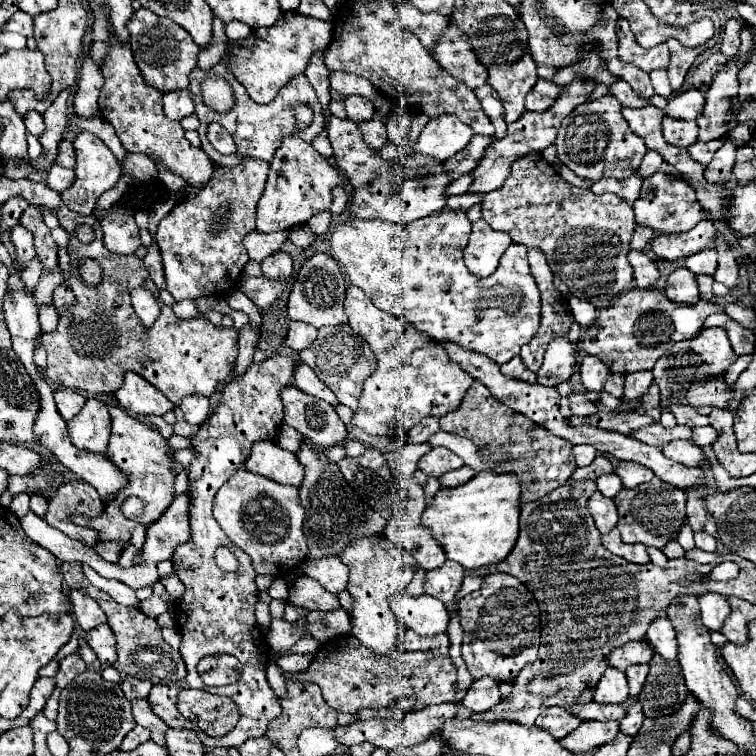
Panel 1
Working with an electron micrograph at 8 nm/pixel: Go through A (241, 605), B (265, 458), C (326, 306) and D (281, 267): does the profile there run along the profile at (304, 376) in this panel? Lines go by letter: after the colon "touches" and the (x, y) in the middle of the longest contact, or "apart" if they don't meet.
A: touches (292, 372)
B: apart
C: apart
D: apart

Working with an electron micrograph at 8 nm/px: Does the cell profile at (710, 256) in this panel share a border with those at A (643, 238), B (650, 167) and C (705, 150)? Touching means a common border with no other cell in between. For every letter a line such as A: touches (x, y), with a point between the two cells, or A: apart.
A: apart
B: apart
C: apart

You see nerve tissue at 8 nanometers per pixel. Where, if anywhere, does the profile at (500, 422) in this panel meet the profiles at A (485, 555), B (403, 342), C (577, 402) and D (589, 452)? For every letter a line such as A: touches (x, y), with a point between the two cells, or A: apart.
A: touches (517, 480)
B: touches (460, 404)
C: apart
D: touches (573, 457)

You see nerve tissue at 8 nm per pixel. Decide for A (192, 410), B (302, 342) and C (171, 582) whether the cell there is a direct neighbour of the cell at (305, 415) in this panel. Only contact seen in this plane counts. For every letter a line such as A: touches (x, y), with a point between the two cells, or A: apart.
A: apart
B: apart
C: apart

